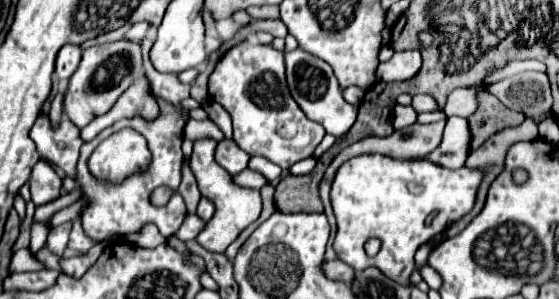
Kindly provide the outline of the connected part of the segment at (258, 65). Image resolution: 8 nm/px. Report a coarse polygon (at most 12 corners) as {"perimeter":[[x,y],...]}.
{"perimeter":[[270,45],[232,47],[210,75],[236,145],[282,169],[326,135]]}

